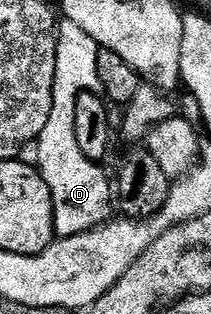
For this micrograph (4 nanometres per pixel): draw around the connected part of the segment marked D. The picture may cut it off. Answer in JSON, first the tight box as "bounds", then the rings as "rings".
{"bounds":[36,19,114,238],"rings":[[[66,19],[59,21],[56,29],[56,73],[54,74],[54,86],[52,87],[52,105],[50,106],[50,118],[46,118],[46,126],[42,126],[42,134],[36,140],[38,146],[38,167],[42,178],[46,182],[46,186],[50,190],[52,195],[52,225],[56,228],[56,236],[63,238],[65,236],[77,236],[83,232],[91,232],[100,227],[101,224],[105,223],[109,219],[110,213],[114,208],[114,188],[110,183],[108,184],[108,176],[100,169],[101,165],[97,161],[90,160],[82,154],[82,150],[78,150],[78,137],[74,134],[74,106],[78,102],[80,93],[85,90],[96,90],[99,89],[100,83],[98,82],[98,54],[100,53],[101,47],[99,44],[94,42],[94,38],[90,38],[90,34],[86,34],[86,30],[82,30],[82,26],[77,26],[76,23],[70,22]]]}

